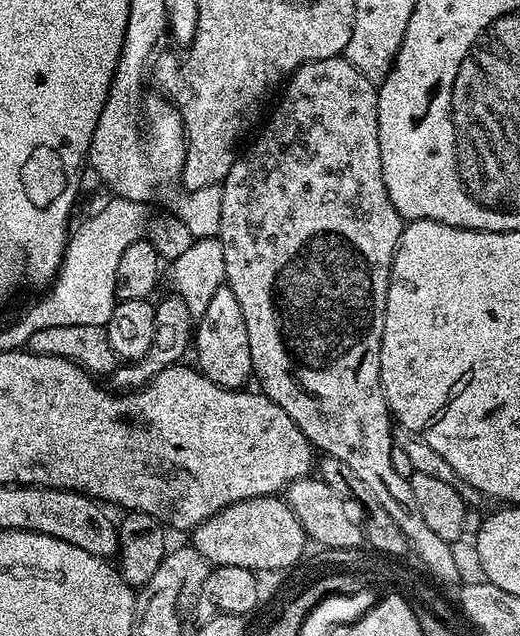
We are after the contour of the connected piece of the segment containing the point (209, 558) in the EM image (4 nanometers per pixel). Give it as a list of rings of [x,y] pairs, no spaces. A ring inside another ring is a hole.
[[[267,496],[265,498],[249,498],[240,500],[236,504],[228,504],[220,512],[216,512],[192,530],[192,545],[211,567],[231,566],[232,568],[248,568],[255,572],[261,570],[286,570],[289,566],[297,567],[303,561],[307,553],[308,539],[300,520],[290,511],[285,501],[278,496]]]

